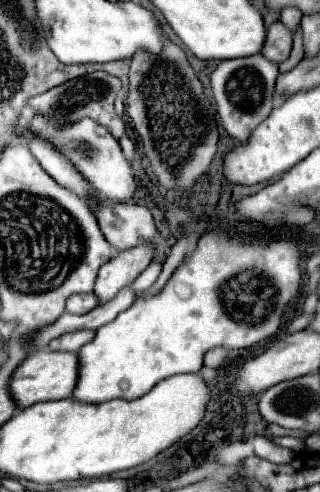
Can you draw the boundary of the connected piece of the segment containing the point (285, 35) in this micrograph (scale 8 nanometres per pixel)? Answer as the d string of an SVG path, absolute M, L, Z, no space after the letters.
M275 20L267 30L265 48L261 54L269 60L283 62L289 58L291 46L293 46L293 32L281 20Z

